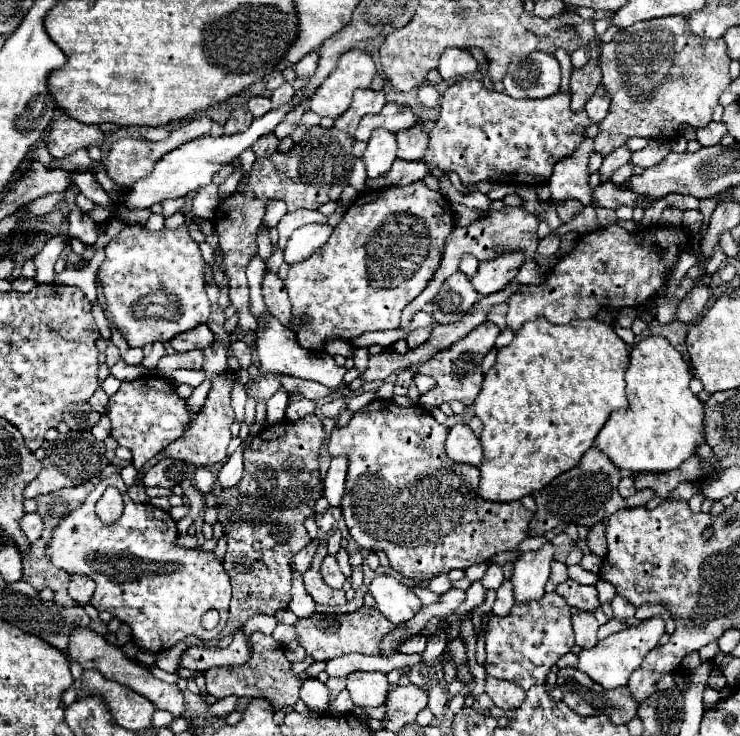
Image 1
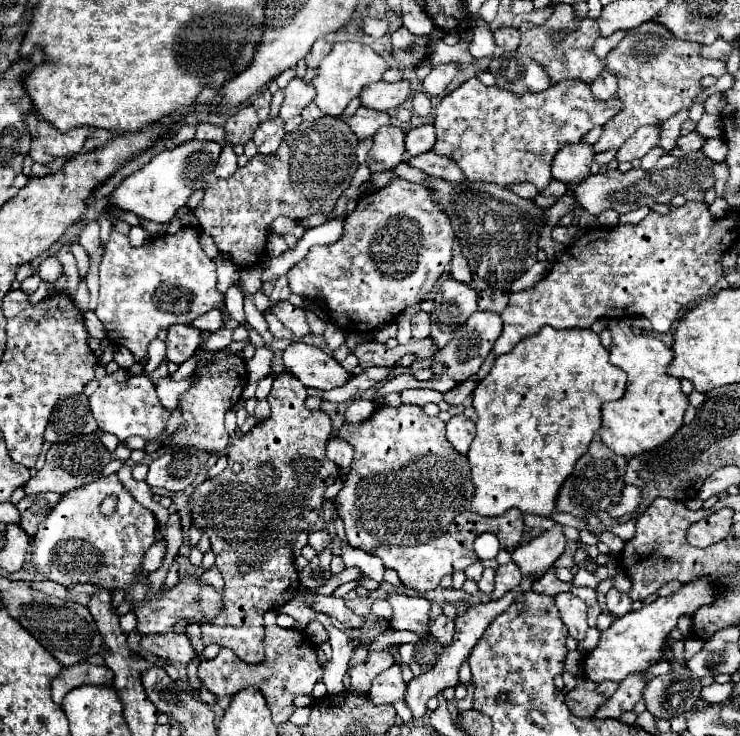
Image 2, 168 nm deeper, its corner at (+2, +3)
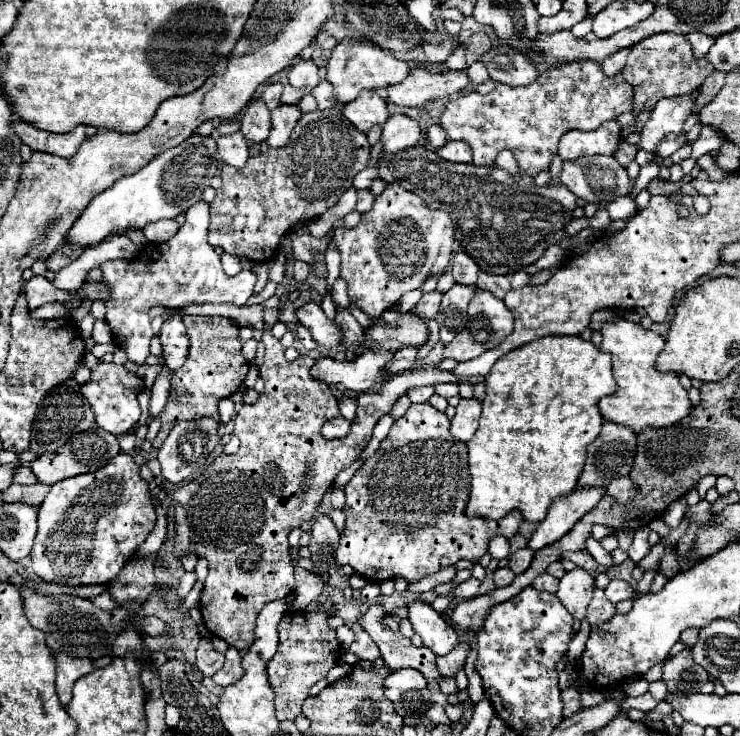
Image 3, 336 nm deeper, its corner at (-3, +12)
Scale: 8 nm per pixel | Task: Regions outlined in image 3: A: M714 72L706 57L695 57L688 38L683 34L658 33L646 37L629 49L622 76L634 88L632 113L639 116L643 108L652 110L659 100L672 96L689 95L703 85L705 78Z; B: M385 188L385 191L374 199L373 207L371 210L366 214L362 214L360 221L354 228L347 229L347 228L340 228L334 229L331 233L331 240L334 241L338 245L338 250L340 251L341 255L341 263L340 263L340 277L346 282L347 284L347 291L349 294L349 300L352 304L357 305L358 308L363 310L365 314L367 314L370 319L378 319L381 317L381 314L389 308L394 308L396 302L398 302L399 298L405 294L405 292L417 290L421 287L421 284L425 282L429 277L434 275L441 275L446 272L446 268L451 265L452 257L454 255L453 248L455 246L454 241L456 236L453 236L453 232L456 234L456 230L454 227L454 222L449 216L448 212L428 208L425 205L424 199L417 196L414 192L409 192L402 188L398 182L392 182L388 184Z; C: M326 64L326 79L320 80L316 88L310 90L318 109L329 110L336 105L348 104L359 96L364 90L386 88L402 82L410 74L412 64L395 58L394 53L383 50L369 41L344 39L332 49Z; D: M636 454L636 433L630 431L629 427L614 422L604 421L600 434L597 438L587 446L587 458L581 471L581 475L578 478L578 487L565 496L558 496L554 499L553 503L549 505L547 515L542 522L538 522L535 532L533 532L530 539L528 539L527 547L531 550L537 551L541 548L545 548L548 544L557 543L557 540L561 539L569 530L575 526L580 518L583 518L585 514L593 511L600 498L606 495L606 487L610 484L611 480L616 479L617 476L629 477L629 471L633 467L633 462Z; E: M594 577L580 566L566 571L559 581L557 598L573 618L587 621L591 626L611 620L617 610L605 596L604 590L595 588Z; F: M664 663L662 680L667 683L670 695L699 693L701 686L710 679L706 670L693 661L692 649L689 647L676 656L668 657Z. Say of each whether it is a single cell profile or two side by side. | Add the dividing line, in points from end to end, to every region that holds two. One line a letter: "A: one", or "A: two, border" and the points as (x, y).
A: one
B: one
C: two, border (325, 79), (332, 86), (333, 94), (339, 103)
D: two, border (578, 487), (602, 486), (605, 489)
E: two, border (595, 588), (586, 606), (586, 617)
F: one

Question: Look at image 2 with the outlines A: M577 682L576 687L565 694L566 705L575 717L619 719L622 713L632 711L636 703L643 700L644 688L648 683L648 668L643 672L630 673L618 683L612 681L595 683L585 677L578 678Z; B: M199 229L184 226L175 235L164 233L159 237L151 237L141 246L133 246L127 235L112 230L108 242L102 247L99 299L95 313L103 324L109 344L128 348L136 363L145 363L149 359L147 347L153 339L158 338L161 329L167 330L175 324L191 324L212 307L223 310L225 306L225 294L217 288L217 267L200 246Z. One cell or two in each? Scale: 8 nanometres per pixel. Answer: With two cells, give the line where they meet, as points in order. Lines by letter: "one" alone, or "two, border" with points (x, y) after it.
A: two, border (618, 683), (616, 690), (599, 707), (594, 716)
B: one

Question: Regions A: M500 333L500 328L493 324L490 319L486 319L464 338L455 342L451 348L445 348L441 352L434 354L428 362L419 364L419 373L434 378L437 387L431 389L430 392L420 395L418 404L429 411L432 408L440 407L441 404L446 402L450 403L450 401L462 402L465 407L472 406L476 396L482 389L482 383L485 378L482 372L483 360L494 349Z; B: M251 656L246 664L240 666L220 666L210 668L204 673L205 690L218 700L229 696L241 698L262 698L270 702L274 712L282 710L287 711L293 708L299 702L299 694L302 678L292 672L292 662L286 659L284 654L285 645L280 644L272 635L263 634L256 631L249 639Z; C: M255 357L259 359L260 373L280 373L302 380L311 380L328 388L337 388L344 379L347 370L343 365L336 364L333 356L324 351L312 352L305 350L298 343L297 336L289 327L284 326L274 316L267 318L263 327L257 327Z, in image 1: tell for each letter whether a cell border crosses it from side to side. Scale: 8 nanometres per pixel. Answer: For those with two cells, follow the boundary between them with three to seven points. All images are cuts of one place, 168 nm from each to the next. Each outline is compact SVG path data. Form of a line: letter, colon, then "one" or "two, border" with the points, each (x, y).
A: one
B: one
C: one

